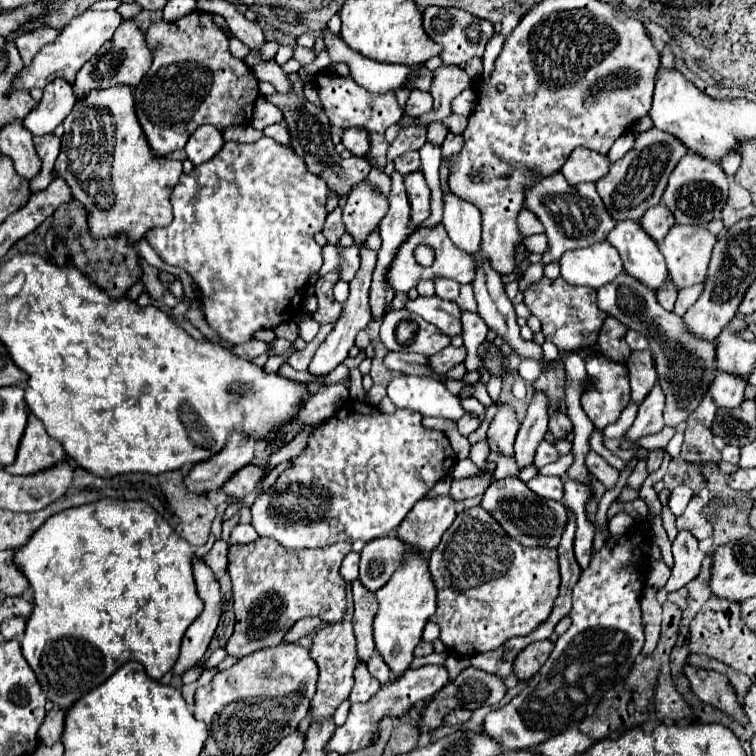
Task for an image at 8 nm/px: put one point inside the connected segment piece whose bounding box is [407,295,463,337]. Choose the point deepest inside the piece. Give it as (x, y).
(446, 315)

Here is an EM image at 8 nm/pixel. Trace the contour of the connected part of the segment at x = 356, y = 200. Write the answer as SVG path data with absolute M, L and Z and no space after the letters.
M367 179L357 183L343 205L343 223L345 229L353 235L355 245L361 245L373 229L377 229L381 217L389 209L389 199Z

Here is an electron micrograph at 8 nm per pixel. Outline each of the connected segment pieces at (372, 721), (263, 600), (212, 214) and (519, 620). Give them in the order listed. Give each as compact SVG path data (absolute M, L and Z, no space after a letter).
M425 665L419 669L407 669L401 673L395 681L389 681L387 685L381 685L381 689L367 701L367 703L353 703L347 715L347 721L335 729L333 737L325 745L325 753L337 751L339 755L345 755L349 751L359 751L369 747L379 737L379 723L385 717L401 717L405 711L413 707L417 701L431 699L437 691L441 691L447 685L447 669L443 665Z
M259 537L247 545L229 547L229 575L233 581L235 603L235 631L229 637L225 651L231 657L245 657L263 647L283 643L283 635L303 617L321 617L325 623L337 623L345 615L345 581L339 575L345 553L351 551L349 543L335 543L321 549L285 549L269 537Z
M261 137L259 141L255 143L235 143L235 141L227 141L221 151L197 165L191 173L183 173L179 183L175 185L173 189L173 195L171 195L171 203L173 203L173 221L167 225L167 227L153 227L149 229L149 233L145 233L149 245L155 249L155 253L167 263L167 265L173 265L173 267L183 267L191 277L193 281L197 283L199 287L199 293L201 293L201 301L203 301L203 309L205 309L205 319L207 323L221 335L225 337L227 341L235 343L235 345L241 345L241 343L247 343L253 333L257 329L273 329L277 327L279 323L285 323L285 321L291 321L293 315L295 315L295 295L297 295L297 311L301 309L303 305L303 291L305 291L305 283L309 279L311 273L317 273L323 265L323 255L321 255L321 245L317 245L315 241L315 233L319 233L323 229L323 223L325 223L325 217L327 217L327 195L329 195L329 187L327 183L309 173L307 167L305 167L305 161L291 149L291 147L285 147L269 137Z
M483 507L463 509L457 515L453 525L443 533L441 543L431 551L429 569L437 587L437 611L431 621L439 625L439 639L447 651L467 657L497 649L505 641L519 635L529 635L533 629L537 629L537 625L549 617L561 583L557 551L553 547L523 547L519 541L509 537L497 519Z

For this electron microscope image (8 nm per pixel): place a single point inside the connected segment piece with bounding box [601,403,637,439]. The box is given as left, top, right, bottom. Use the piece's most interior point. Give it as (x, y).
(627, 417)

